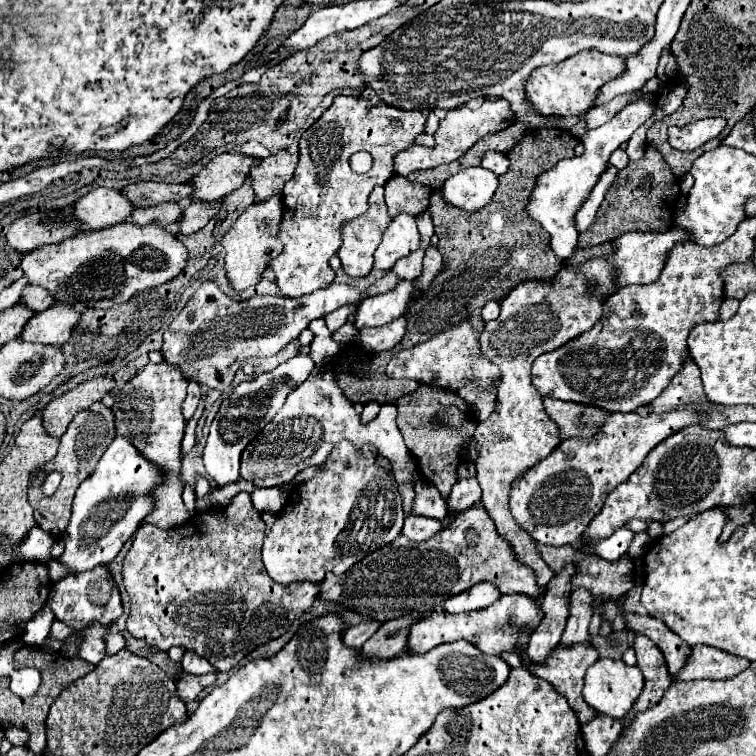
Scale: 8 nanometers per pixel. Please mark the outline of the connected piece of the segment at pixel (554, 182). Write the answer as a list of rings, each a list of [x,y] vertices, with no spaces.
[[[651,99],[627,104],[609,122],[585,133],[581,139],[584,146],[582,156],[574,156],[559,161],[551,170],[543,172],[543,176],[539,176],[539,180],[535,182],[535,188],[533,188],[529,202],[527,202],[527,214],[551,234],[551,248],[559,258],[567,260],[577,250],[579,232],[573,226],[573,216],[575,216],[577,208],[581,206],[581,202],[591,192],[591,188],[595,186],[595,182],[599,180],[601,172],[605,170],[605,164],[607,164],[611,152],[617,150],[623,142],[627,142],[631,138],[631,134],[641,124],[645,124],[645,120],[653,114],[656,106],[656,101],[652,100],[651,102]]]

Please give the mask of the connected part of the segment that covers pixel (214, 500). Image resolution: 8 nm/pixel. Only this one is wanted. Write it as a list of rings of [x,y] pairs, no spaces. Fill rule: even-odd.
[[[237,481],[221,489],[216,488],[206,496],[196,499],[196,511],[203,512],[203,510],[212,506],[227,506],[233,496],[239,492],[245,491],[251,494],[255,489],[256,486],[249,481]]]

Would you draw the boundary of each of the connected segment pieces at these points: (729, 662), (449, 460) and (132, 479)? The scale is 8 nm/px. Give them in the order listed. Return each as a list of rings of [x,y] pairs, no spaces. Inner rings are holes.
[[[696,645],[692,648],[682,670],[673,677],[676,682],[697,679],[726,680],[743,672],[751,662],[735,654],[723,652],[719,648]]]
[[[423,384],[421,388],[417,388],[411,396],[403,396],[397,400],[397,408],[399,408],[399,416],[397,416],[397,426],[405,438],[405,444],[409,448],[409,452],[417,458],[419,464],[419,472],[439,488],[439,492],[443,494],[443,498],[449,496],[451,486],[457,482],[455,478],[455,470],[457,466],[463,462],[459,456],[459,446],[461,442],[471,436],[475,432],[477,422],[469,420],[463,428],[459,430],[449,430],[445,426],[435,428],[433,426],[433,416],[437,414],[437,410],[441,406],[449,406],[449,404],[457,404],[457,406],[465,406],[465,400],[459,398],[457,394],[451,392],[443,392],[443,388],[431,388],[427,384]]]
[[[115,436],[107,446],[107,452],[99,458],[95,472],[77,488],[73,514],[63,534],[65,552],[57,562],[67,566],[69,574],[87,572],[95,566],[107,566],[113,562],[117,552],[137,532],[139,522],[151,510],[153,500],[149,498],[149,492],[163,480],[159,476],[163,474],[157,472],[157,466],[151,466],[127,438]]]

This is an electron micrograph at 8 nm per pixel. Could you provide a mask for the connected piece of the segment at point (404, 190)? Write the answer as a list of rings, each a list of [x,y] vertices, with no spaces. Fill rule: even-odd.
[[[393,176],[385,184],[385,202],[389,208],[389,216],[395,218],[399,214],[411,214],[417,216],[429,208],[429,196],[433,188],[427,188],[427,184],[415,184],[407,178]]]

